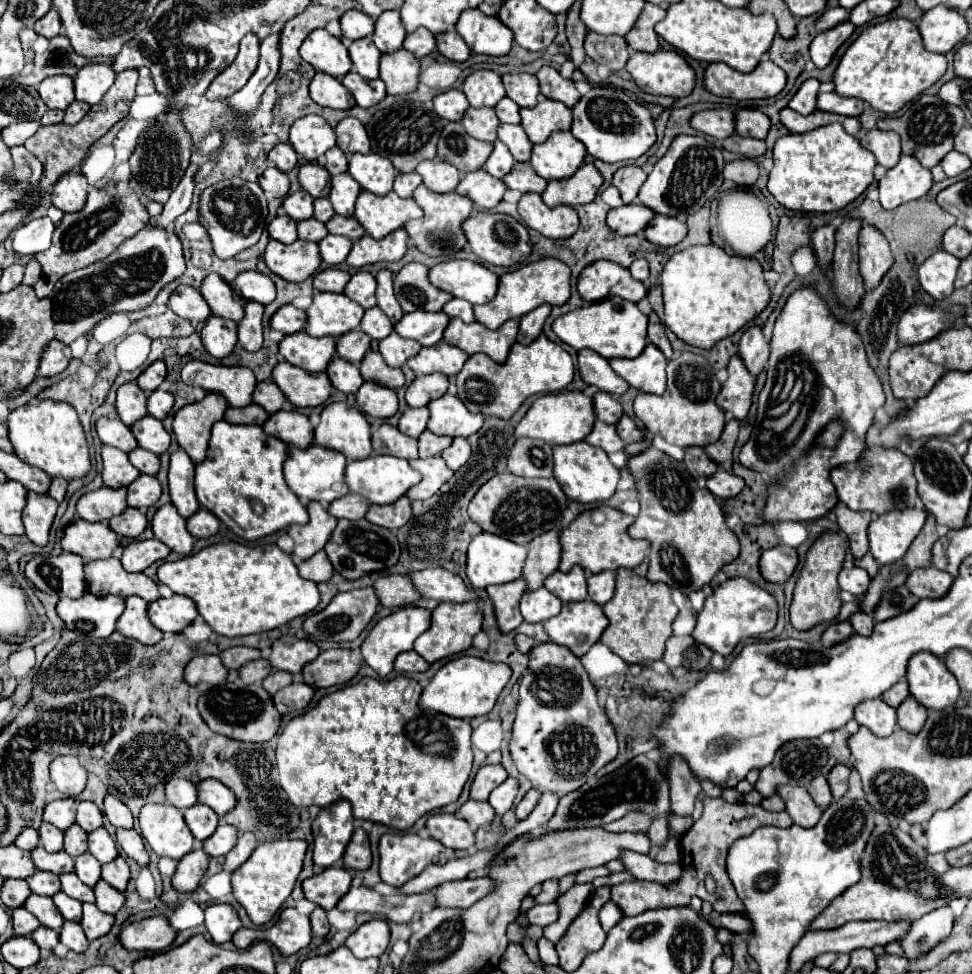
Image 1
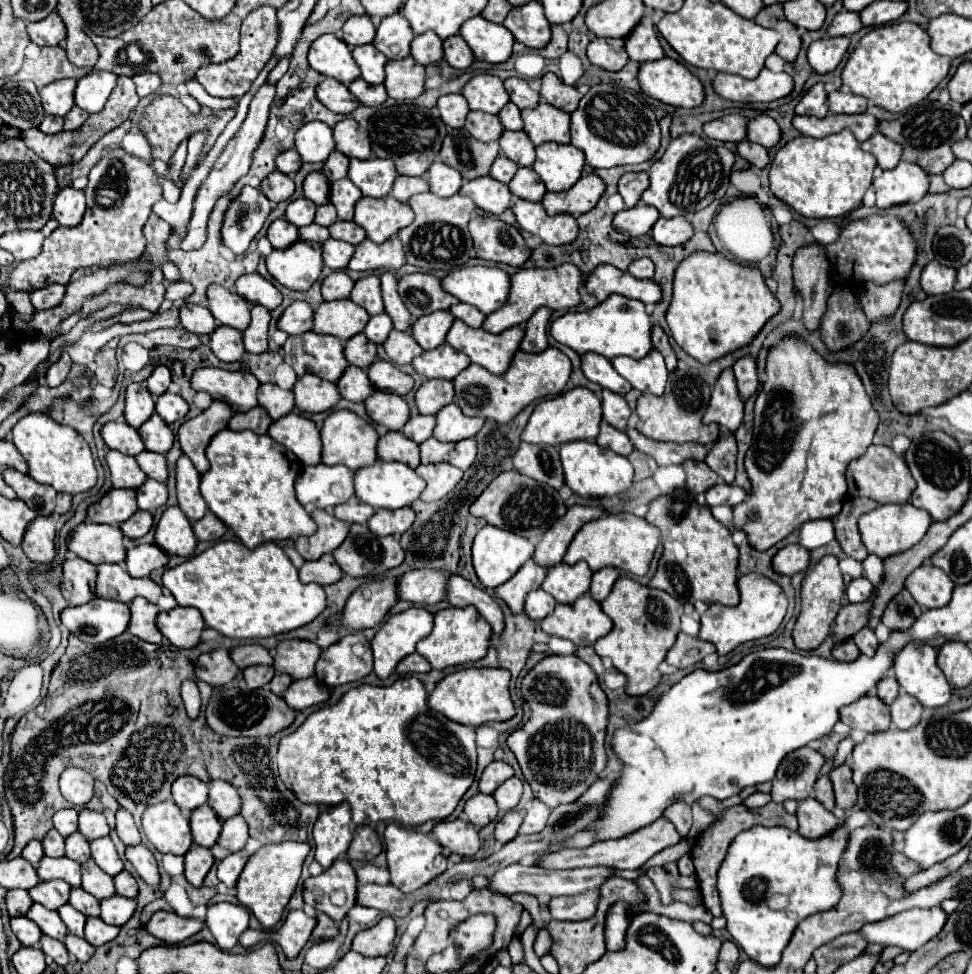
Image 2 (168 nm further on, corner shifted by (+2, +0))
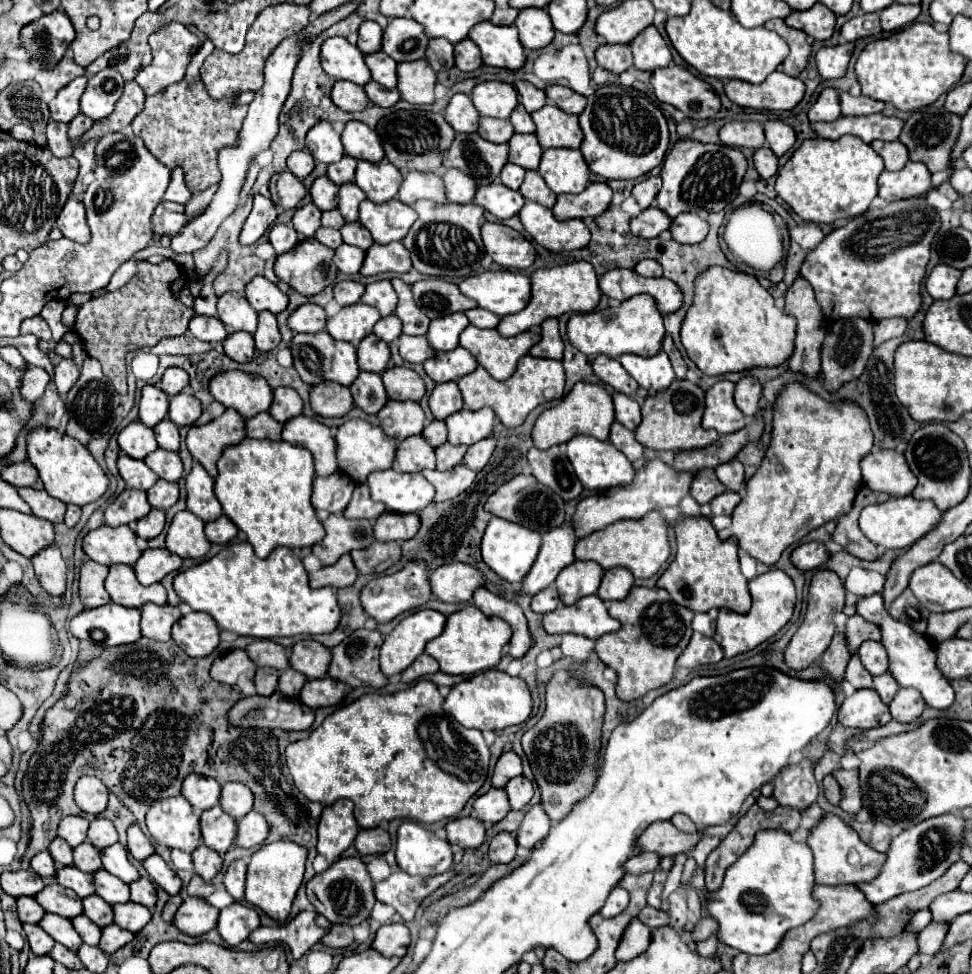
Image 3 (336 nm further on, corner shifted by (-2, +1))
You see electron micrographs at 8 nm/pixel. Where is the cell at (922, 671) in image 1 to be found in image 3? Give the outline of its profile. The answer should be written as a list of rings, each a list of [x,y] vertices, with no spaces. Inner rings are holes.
[[[881,594],[861,598],[859,604],[857,604],[857,614],[861,614],[867,622],[879,626],[881,644],[889,654],[889,672],[893,674],[893,678],[897,680],[899,686],[919,690],[923,700],[925,700],[925,704],[931,706],[931,708],[945,710],[945,708],[949,708],[953,704],[955,694],[953,694],[953,688],[951,688],[949,680],[935,666],[935,648],[933,648],[933,644],[925,636],[913,632],[907,624],[901,624],[901,622],[893,620],[889,616],[889,612],[885,610],[885,606],[883,606]]]

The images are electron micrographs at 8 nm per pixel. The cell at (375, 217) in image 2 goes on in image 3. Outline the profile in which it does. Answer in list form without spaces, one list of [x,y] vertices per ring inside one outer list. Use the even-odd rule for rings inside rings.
[[[395,198],[385,204],[363,200],[359,206],[359,222],[369,228],[373,240],[379,244],[403,240],[415,220],[417,212]]]

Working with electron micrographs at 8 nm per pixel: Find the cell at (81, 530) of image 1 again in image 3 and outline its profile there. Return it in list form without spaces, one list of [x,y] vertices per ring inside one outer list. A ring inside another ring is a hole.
[[[101,526],[91,530],[83,540],[85,554],[105,566],[129,564],[133,566],[143,554],[137,546],[137,536],[129,526]]]

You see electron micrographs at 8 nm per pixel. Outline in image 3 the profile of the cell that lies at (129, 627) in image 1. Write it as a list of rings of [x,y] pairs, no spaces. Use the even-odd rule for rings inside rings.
[[[145,604],[141,608],[141,632],[143,636],[159,642],[171,640],[171,626],[183,616],[179,608],[175,606],[157,606],[157,604]]]

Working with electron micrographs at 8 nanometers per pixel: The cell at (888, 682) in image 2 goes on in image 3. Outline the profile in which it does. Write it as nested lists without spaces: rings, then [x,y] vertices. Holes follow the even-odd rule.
[[[883,674],[883,676],[877,676],[877,678],[873,680],[873,688],[875,688],[877,694],[881,696],[881,700],[883,700],[885,704],[889,704],[889,702],[893,700],[895,692],[899,690],[899,684],[895,682],[895,678],[893,678],[891,674]]]

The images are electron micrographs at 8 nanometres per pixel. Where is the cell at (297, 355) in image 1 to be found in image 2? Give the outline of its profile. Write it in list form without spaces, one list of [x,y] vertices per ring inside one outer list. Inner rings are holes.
[[[313,331],[287,337],[283,345],[283,361],[291,365],[299,377],[313,373],[333,383],[349,365],[343,355],[343,343],[337,337],[317,335]]]

